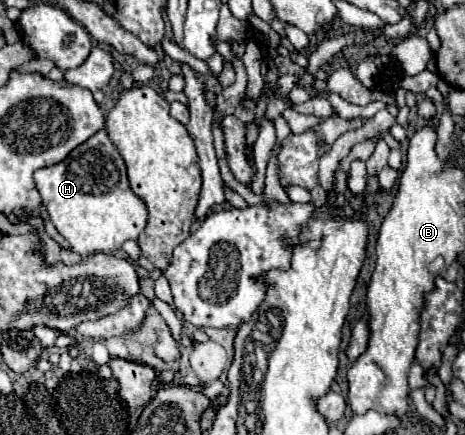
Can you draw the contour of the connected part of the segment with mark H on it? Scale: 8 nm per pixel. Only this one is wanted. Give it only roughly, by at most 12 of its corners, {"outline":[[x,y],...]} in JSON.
{"outline":[[104,129],[34,181],[80,257],[146,227]]}

